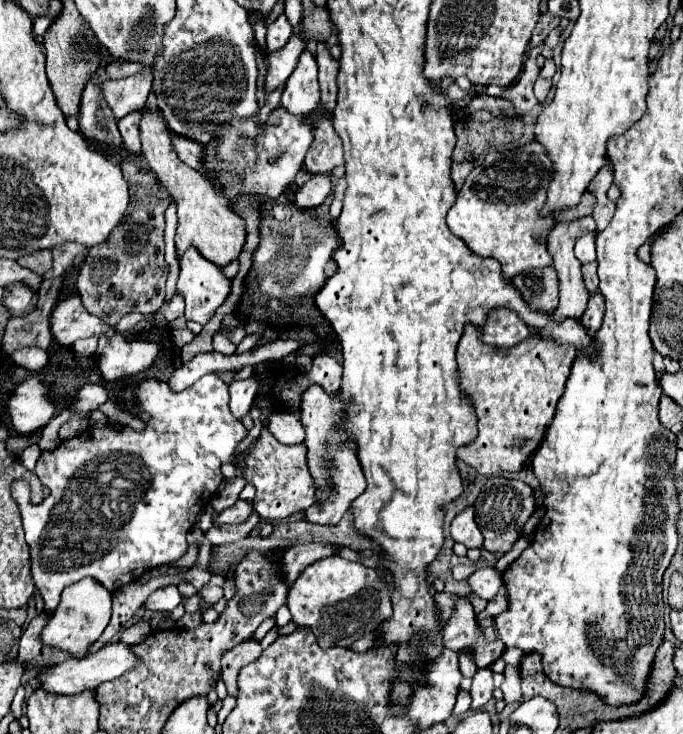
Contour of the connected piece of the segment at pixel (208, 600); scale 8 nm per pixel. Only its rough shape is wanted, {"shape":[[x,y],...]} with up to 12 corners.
{"shape":[[213,576],[199,590],[199,612],[223,598],[223,578]]}

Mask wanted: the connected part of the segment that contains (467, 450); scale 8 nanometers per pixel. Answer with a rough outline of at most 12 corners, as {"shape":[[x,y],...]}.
{"shape":[[457,345],[479,474],[519,472],[565,390],[575,346]]}

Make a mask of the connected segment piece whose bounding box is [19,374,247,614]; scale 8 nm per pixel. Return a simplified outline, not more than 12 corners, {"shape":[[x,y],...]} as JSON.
{"shape":[[205,374],[145,432],[41,452],[19,508],[47,614],[189,550],[245,426]]}

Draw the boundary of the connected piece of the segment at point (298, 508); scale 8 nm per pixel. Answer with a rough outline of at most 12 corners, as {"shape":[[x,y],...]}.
{"shape":[[263,428],[245,456],[261,518],[317,504],[307,446]]}

